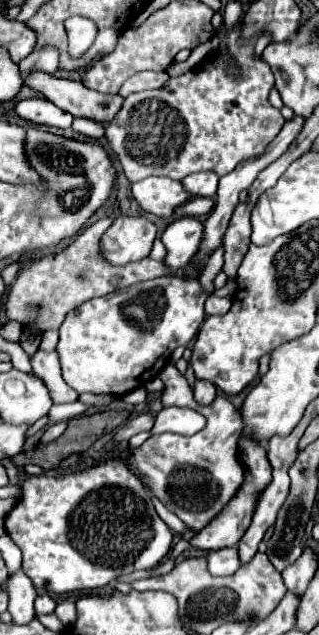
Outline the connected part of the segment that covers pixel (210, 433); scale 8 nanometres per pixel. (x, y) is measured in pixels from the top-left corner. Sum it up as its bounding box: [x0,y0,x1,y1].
[131,364,243,532]

